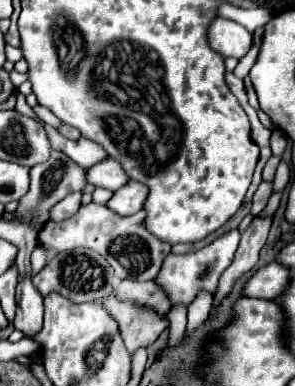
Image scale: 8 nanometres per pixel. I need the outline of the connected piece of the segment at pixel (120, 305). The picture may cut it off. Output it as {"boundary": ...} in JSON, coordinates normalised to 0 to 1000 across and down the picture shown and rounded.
{"boundary":[[[369,767],[349,777],[349,793],[390,819],[390,829],[403,829],[417,891],[437,912],[458,912],[471,896],[505,896],[573,845],[566,819],[546,819],[512,798],[464,793],[444,777],[397,777],[390,767]]]}

